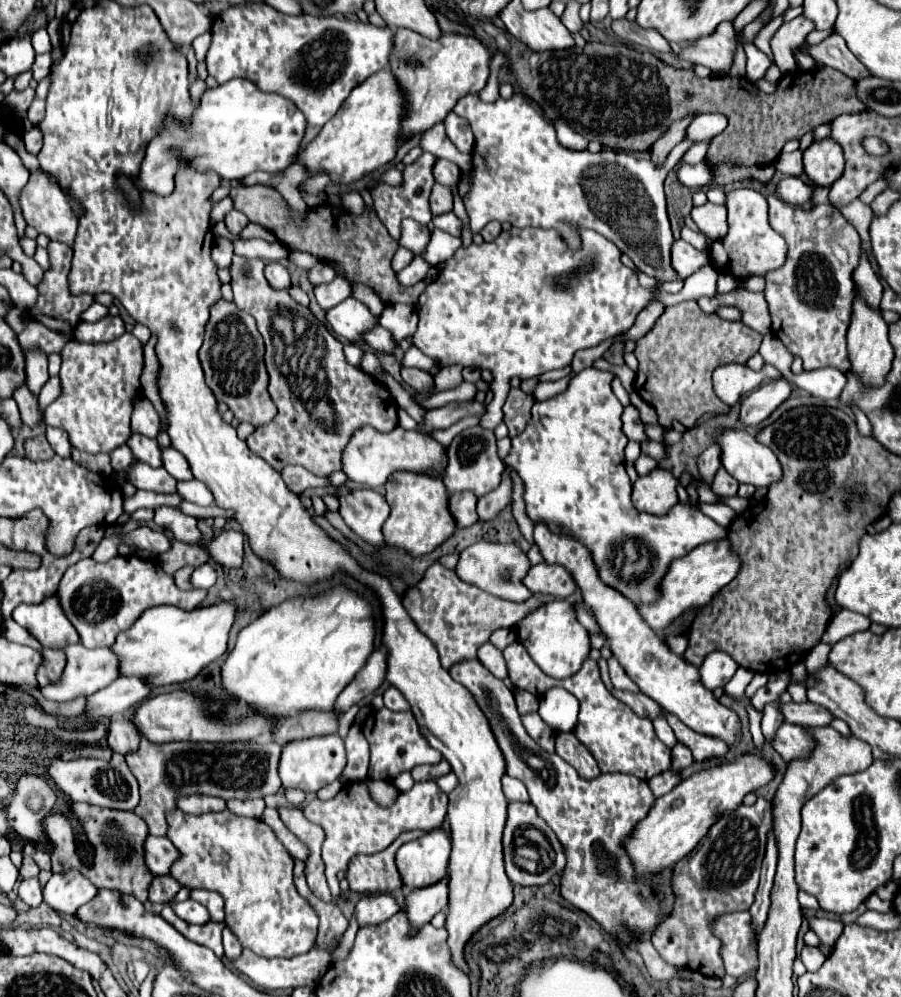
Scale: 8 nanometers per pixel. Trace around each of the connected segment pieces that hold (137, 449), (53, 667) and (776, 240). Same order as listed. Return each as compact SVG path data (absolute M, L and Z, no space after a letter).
M133 433L131 439L127 441L127 445L131 447L135 459L151 465L151 467L161 467L163 461L161 461L161 447L155 439L149 439L149 437L143 437L143 435L137 435Z
M43 649L43 661L37 669L37 681L39 687L45 687L49 683L55 683L59 679L63 667L65 667L65 653L61 649Z
M735 189L727 193L725 203L729 215L729 233L723 239L717 239L711 247L711 261L719 273L745 279L751 275L765 275L771 269L777 269L785 261L785 239L769 225L769 205L767 199L755 189Z

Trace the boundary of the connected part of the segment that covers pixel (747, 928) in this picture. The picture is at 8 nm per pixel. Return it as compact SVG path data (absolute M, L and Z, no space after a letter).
M747 911L721 915L715 923L715 935L723 941L723 963L729 975L741 979L757 967L751 915Z

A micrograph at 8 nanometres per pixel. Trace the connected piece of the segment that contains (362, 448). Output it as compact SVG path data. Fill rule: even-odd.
M363 427L355 431L349 445L343 451L343 471L347 477L357 485L379 487L385 485L391 473L395 471L411 471L411 473L425 473L435 479L443 477L447 469L447 449L437 443L433 437L421 431L405 431L395 427L391 433L377 433L371 427Z

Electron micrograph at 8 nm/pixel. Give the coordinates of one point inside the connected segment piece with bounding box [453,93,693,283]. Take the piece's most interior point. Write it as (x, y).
(521, 175)

